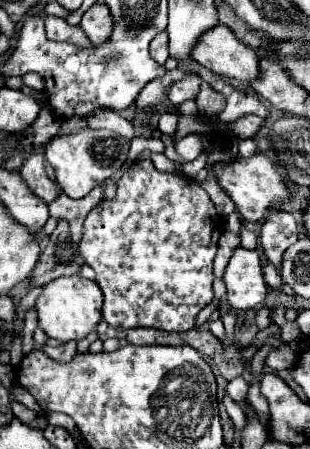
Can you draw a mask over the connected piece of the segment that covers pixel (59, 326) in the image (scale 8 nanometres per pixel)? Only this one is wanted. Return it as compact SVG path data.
M80 274L74 276L64 276L58 280L50 280L38 300L36 300L36 314L38 314L38 326L44 330L48 338L54 338L58 342L68 342L68 340L80 340L88 332L92 332L100 318L102 318L102 290L98 288L96 282L82 278Z

